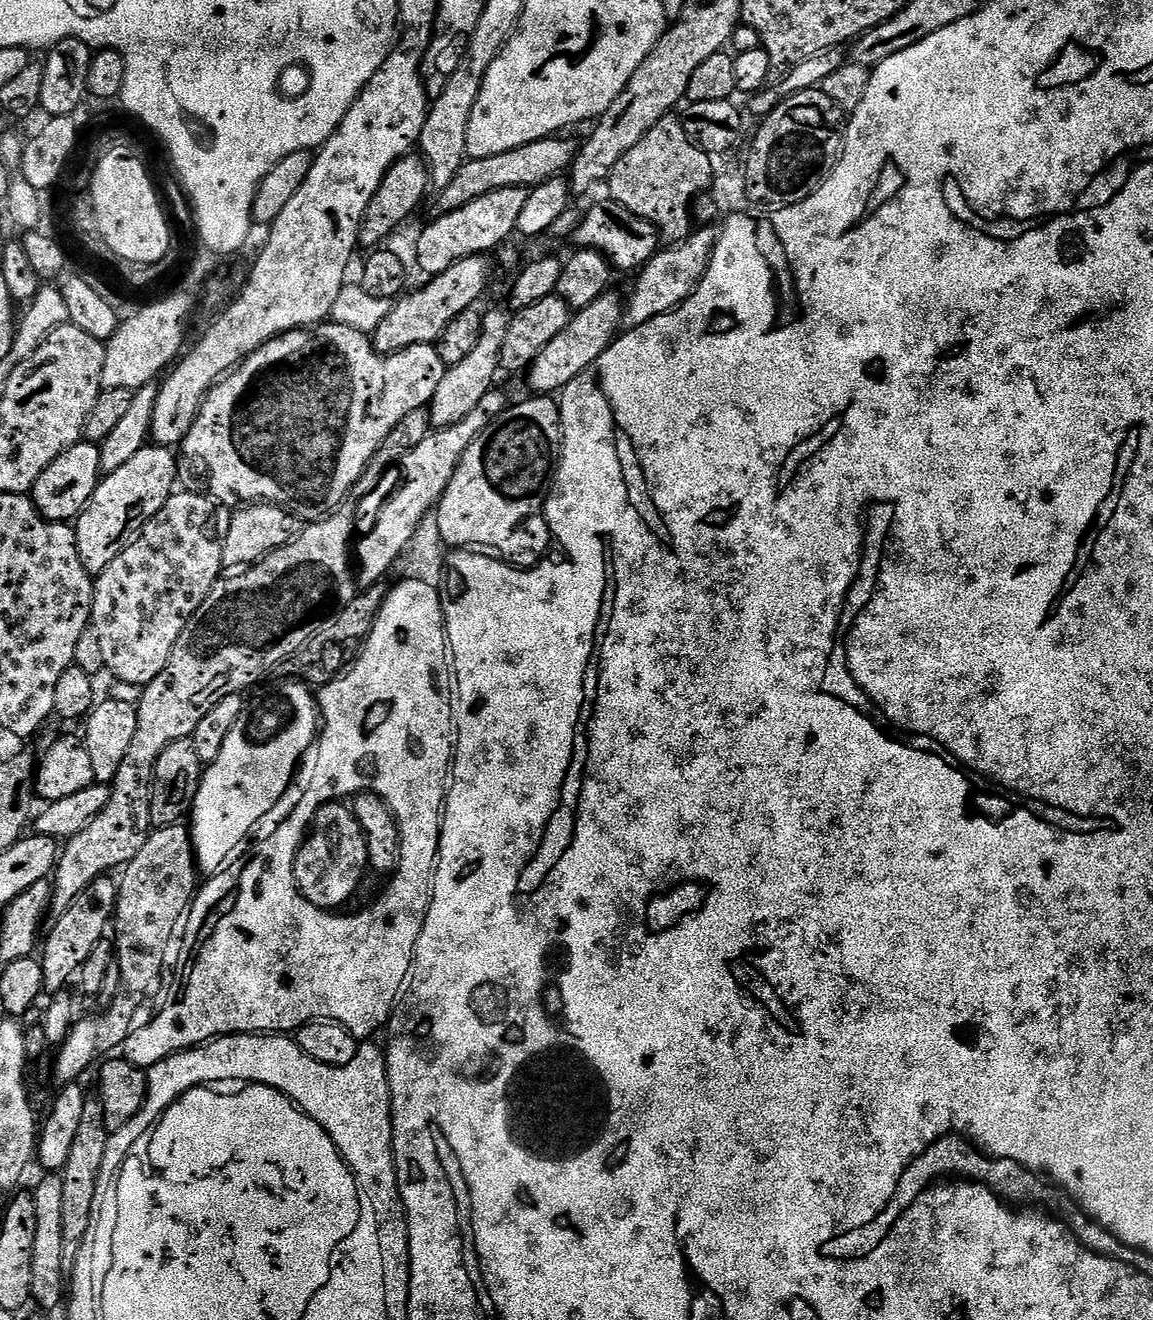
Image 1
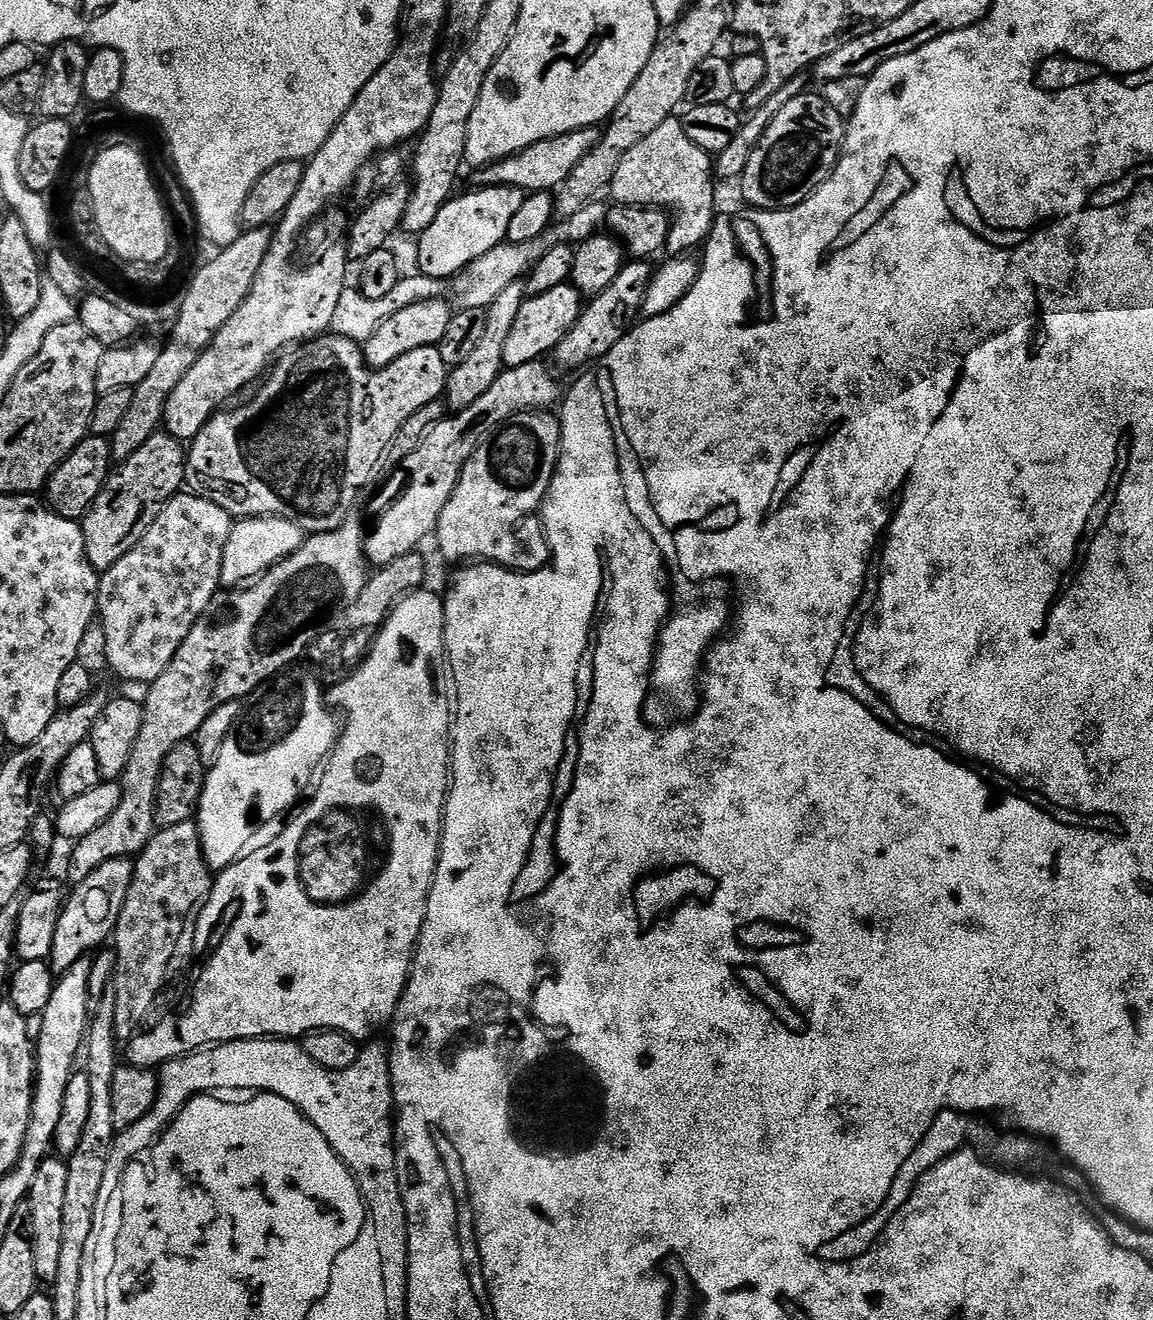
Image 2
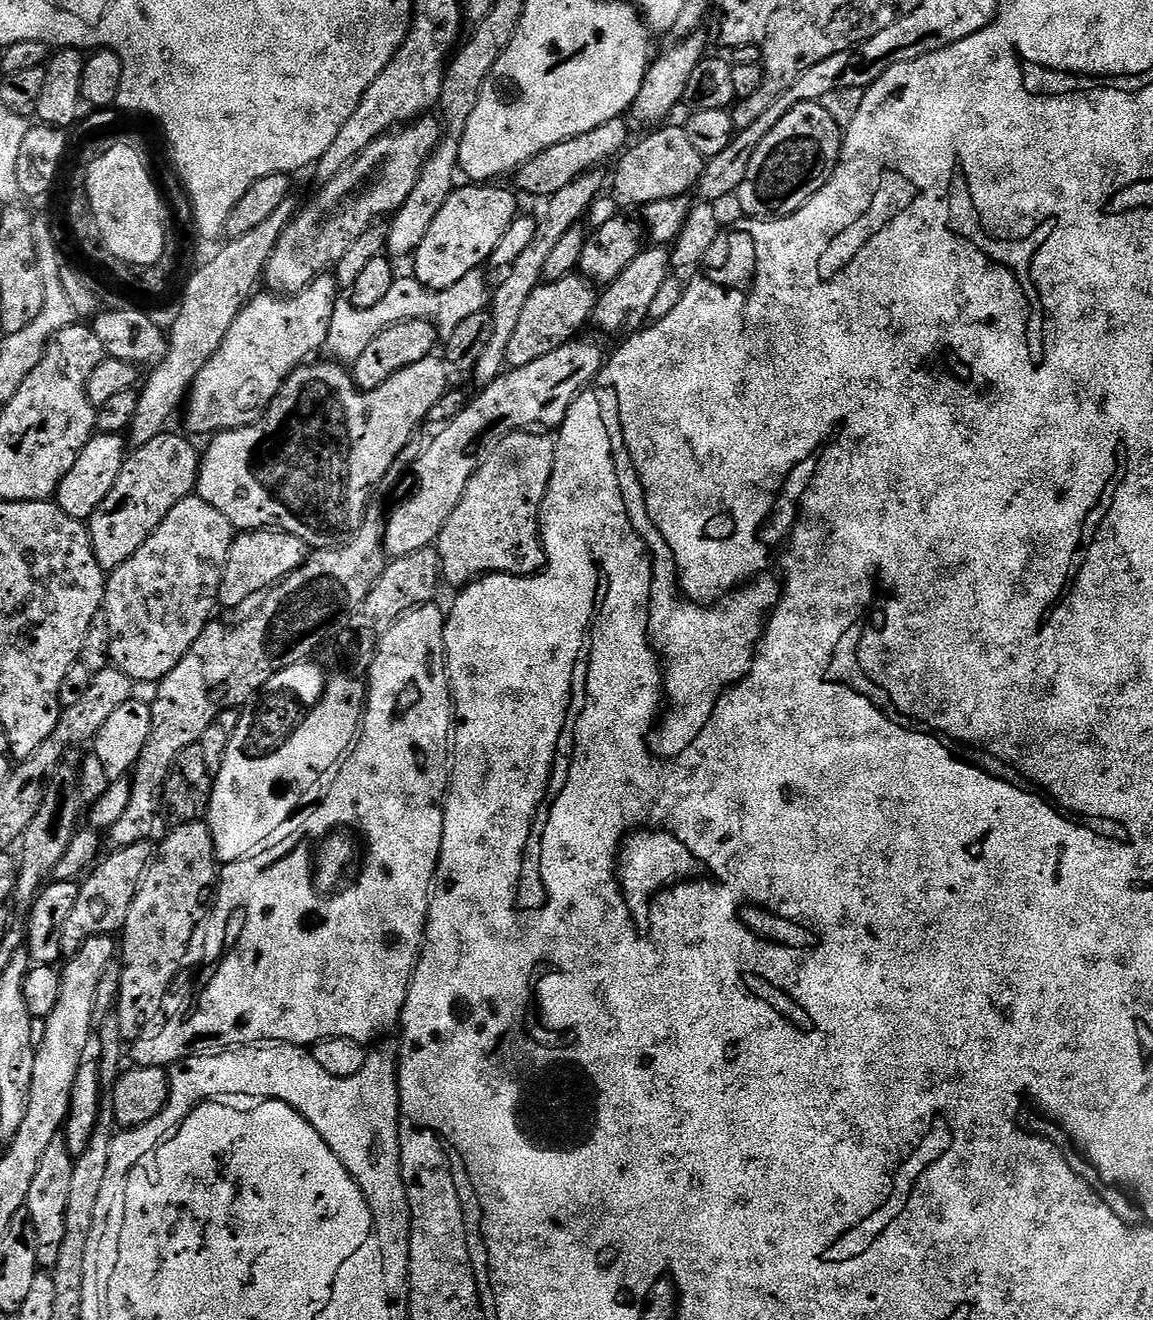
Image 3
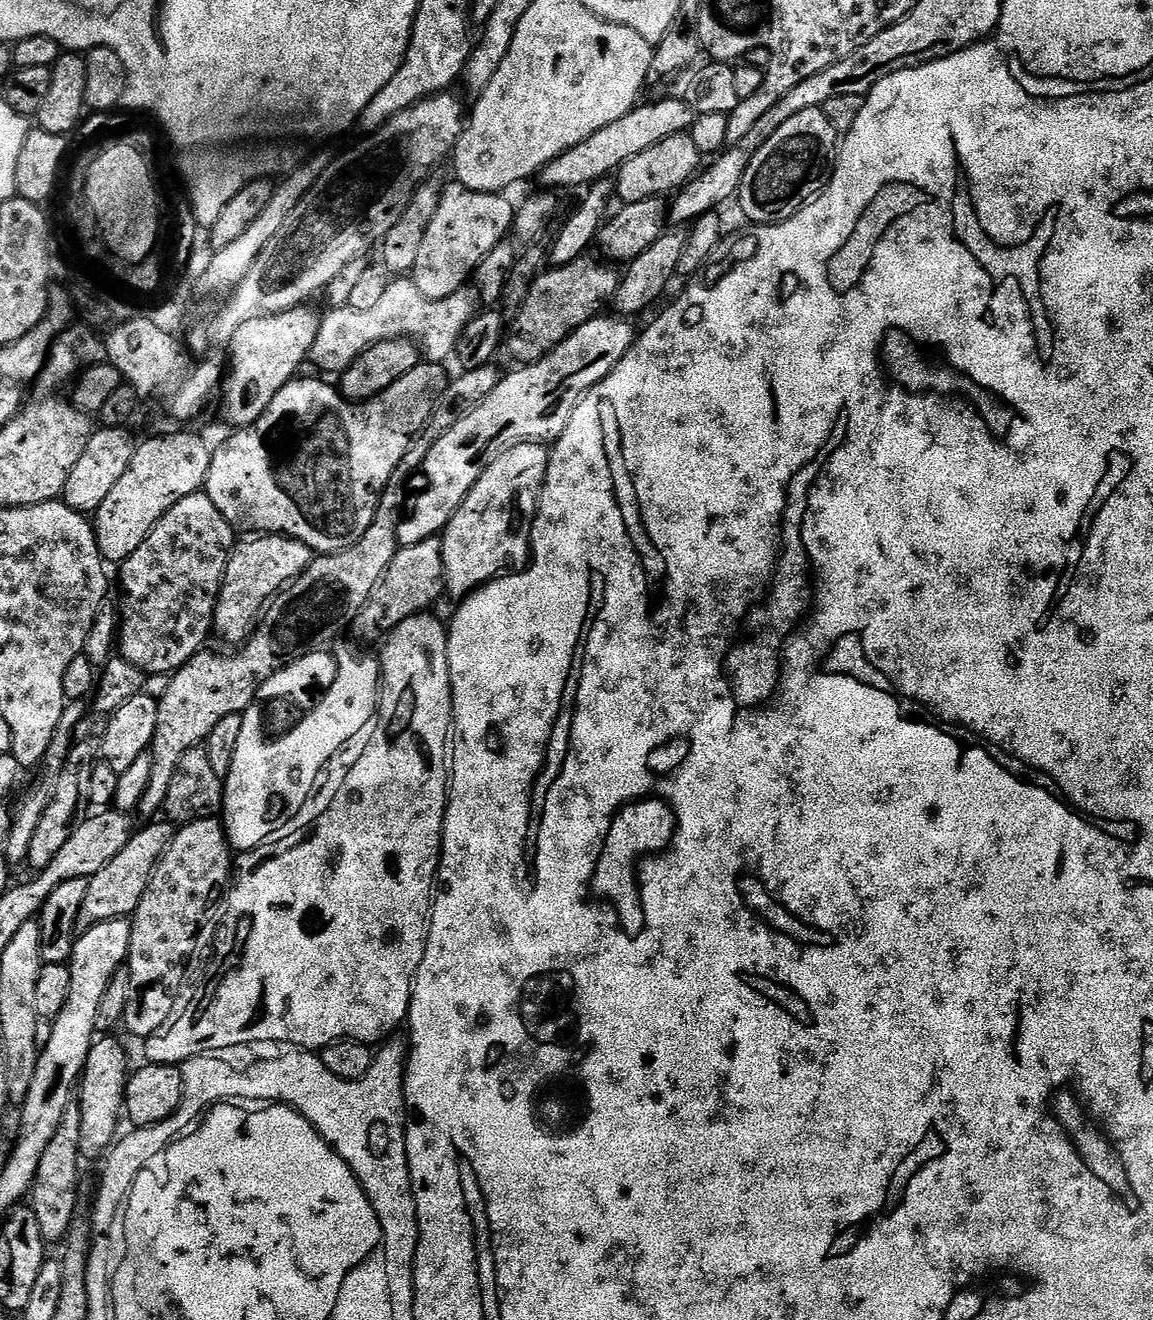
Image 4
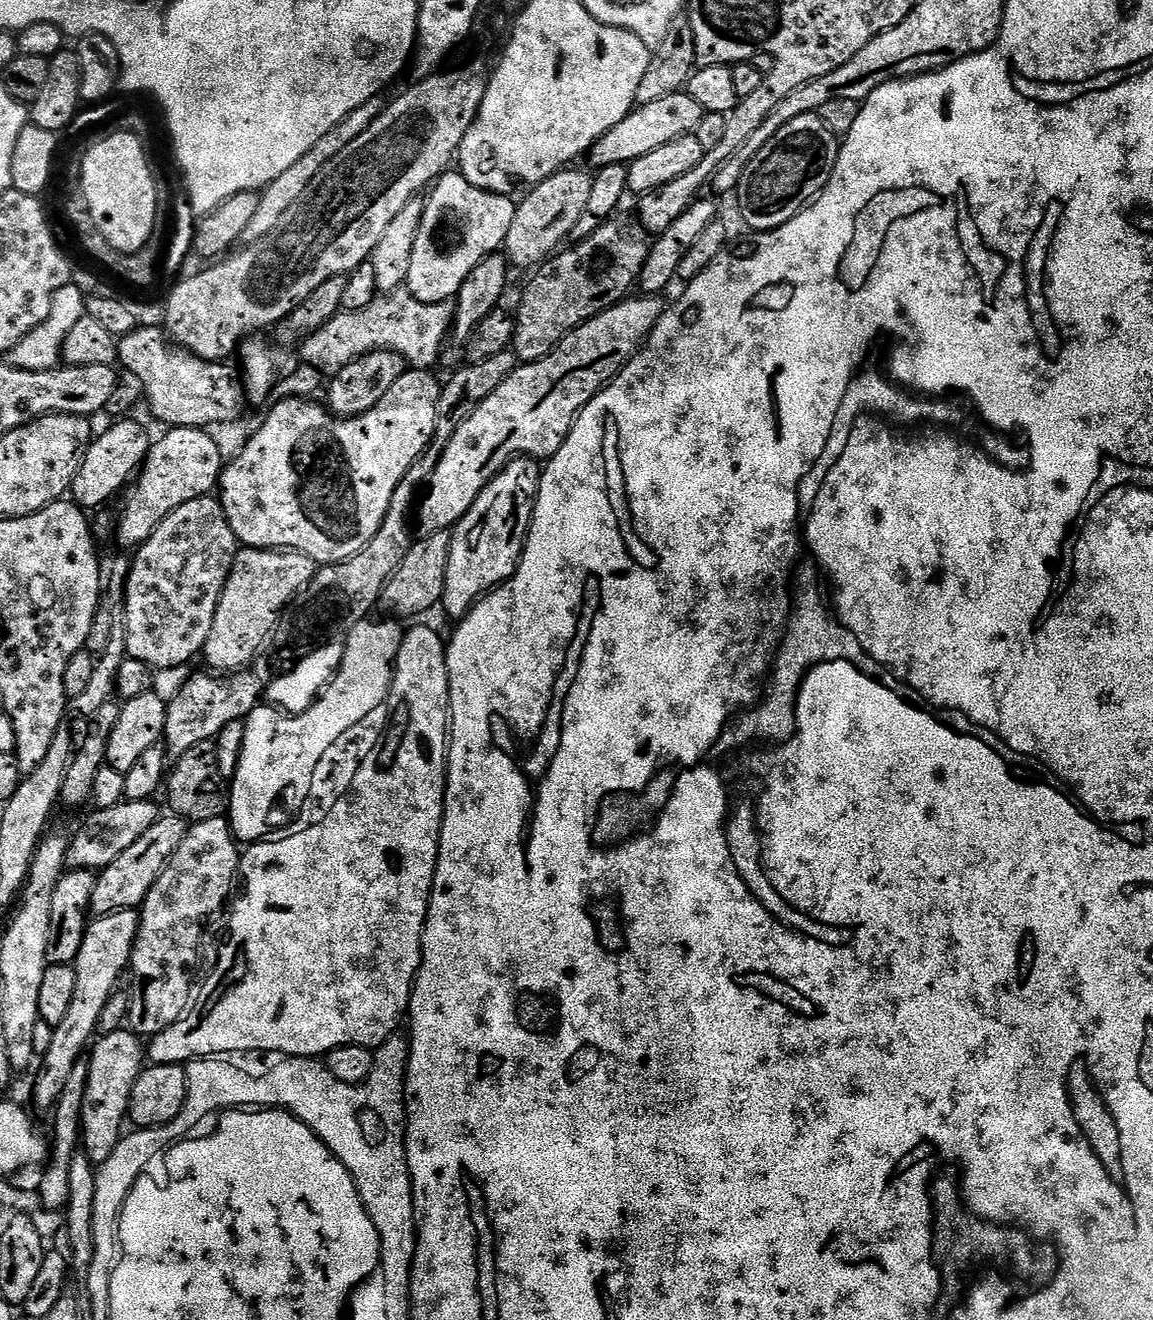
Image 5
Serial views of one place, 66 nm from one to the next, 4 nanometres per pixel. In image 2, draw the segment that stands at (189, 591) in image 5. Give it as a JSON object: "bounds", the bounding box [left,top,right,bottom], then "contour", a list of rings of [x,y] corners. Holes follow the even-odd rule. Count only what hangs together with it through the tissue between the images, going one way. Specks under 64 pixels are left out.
{"bounds":[96,494,234,685],"contour":[[[177,494],[168,501],[168,505],[158,514],[158,518],[154,518],[150,530],[146,530],[146,534],[142,534],[142,542],[138,542],[138,546],[134,546],[134,550],[130,550],[130,554],[118,558],[118,562],[114,562],[114,566],[110,566],[110,570],[106,570],[101,575],[100,593],[96,603],[98,619],[102,630],[106,630],[108,667],[113,673],[117,672],[117,677],[120,680],[146,682],[148,685],[153,684],[162,674],[162,670],[166,670],[166,666],[170,666],[174,654],[178,654],[178,646],[182,646],[182,642],[186,642],[186,634],[190,634],[190,630],[194,630],[194,622],[198,622],[198,618],[204,613],[206,606],[210,606],[210,602],[216,597],[217,592],[221,591],[222,550],[226,550],[226,542],[232,533],[233,523],[234,518],[226,510],[222,510],[222,506],[218,506],[201,496]]]}

